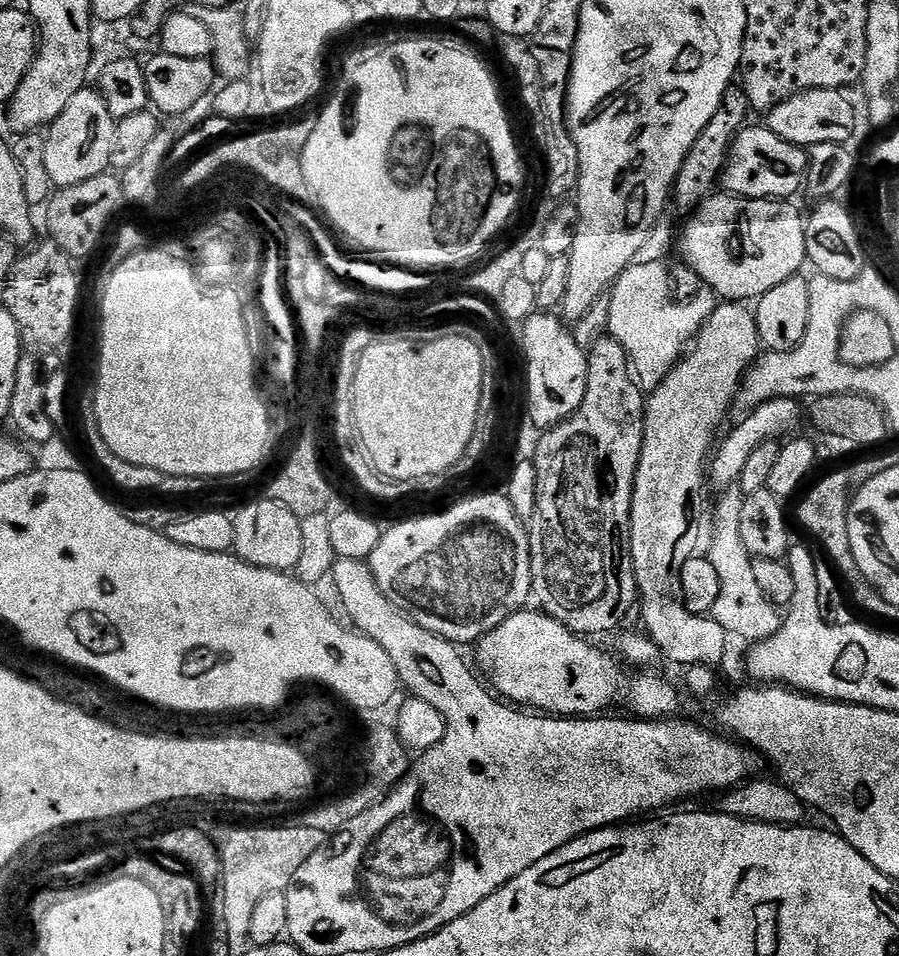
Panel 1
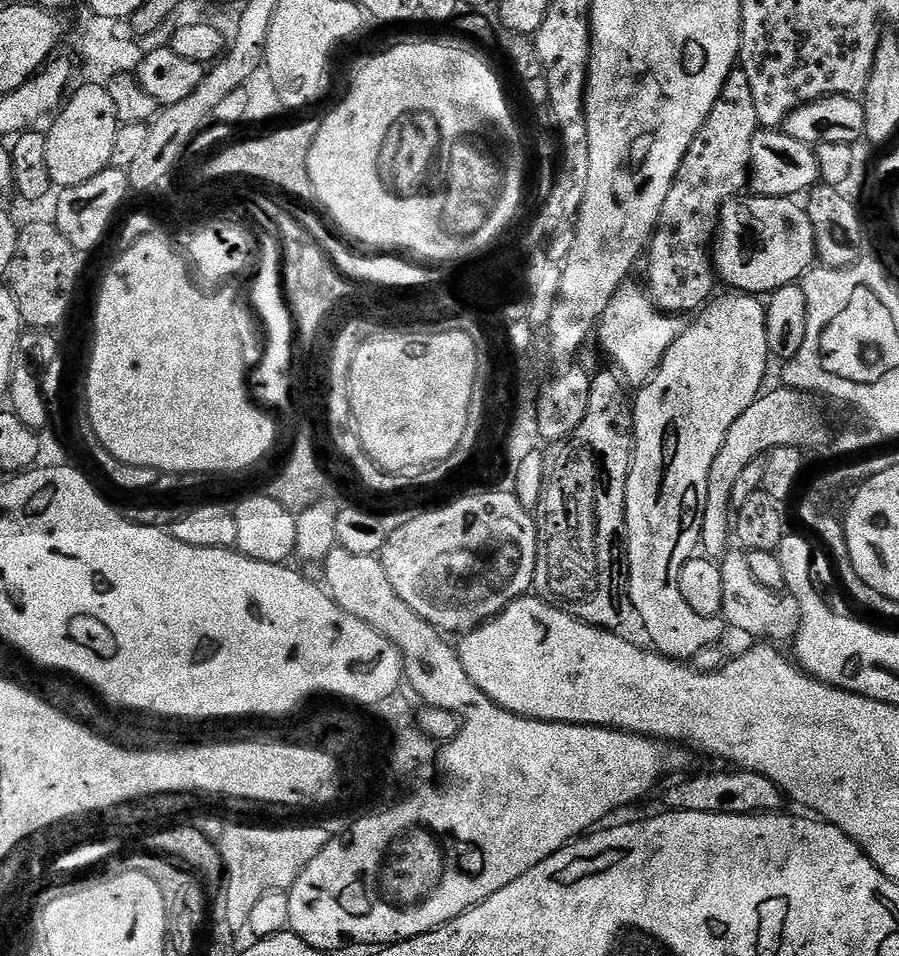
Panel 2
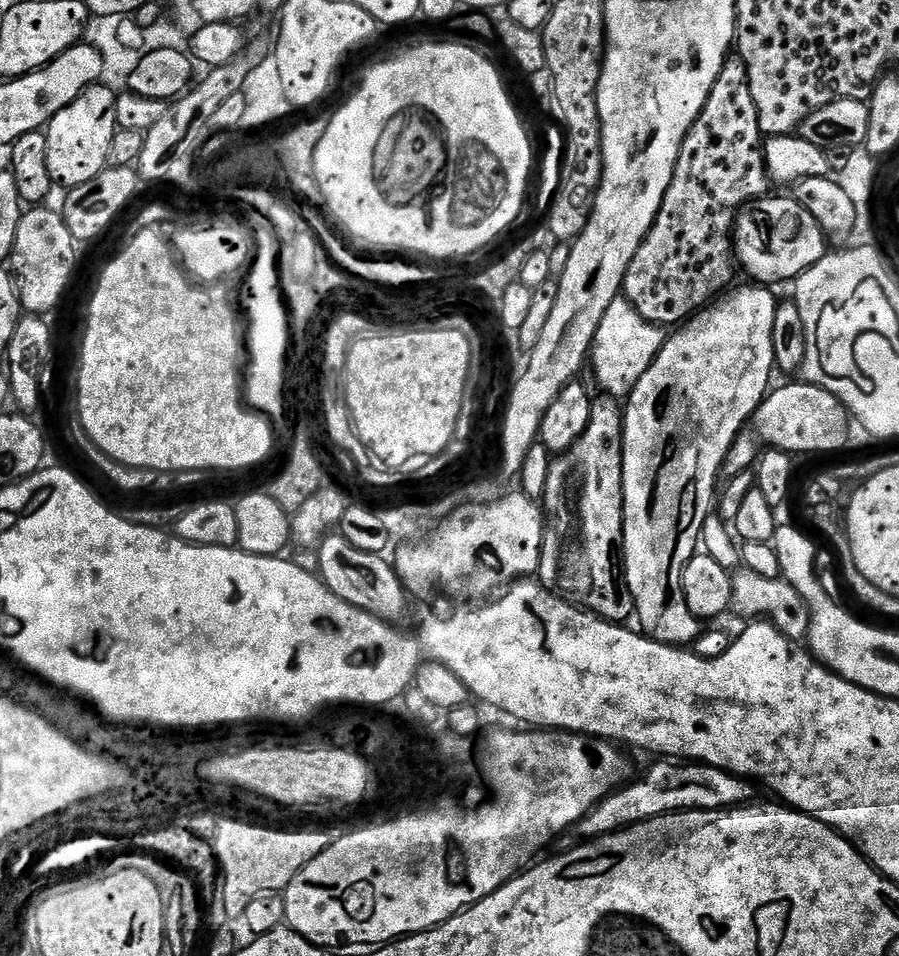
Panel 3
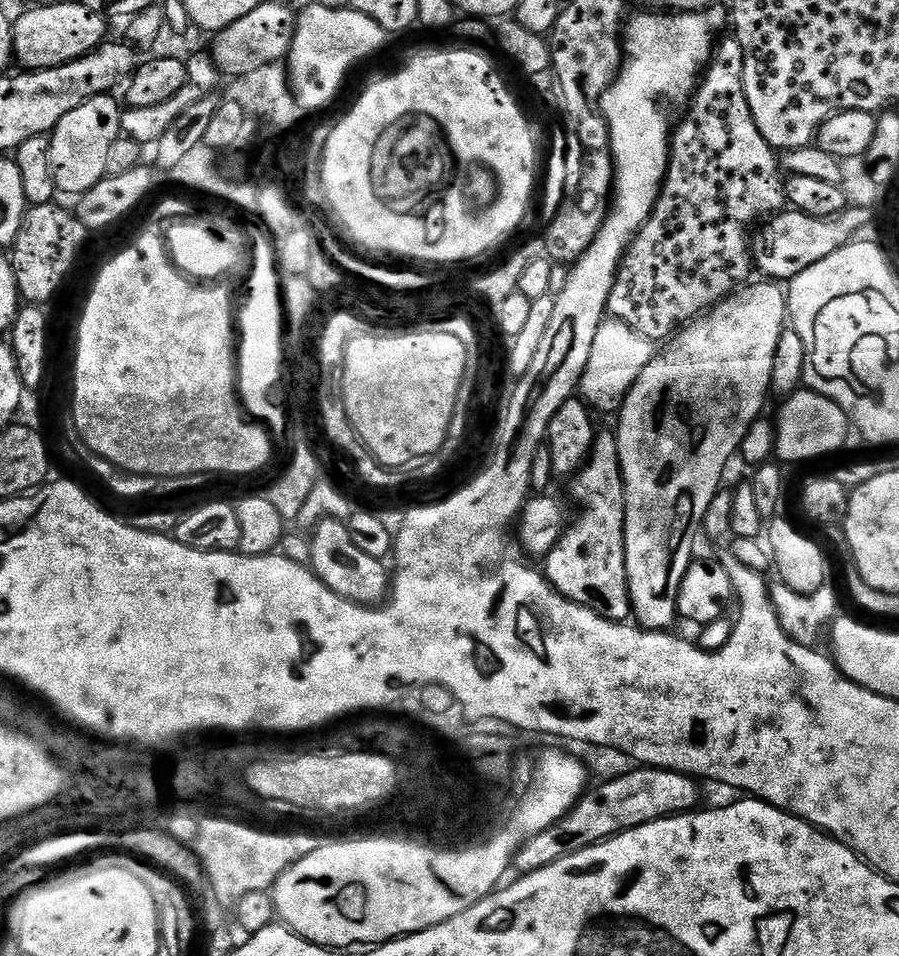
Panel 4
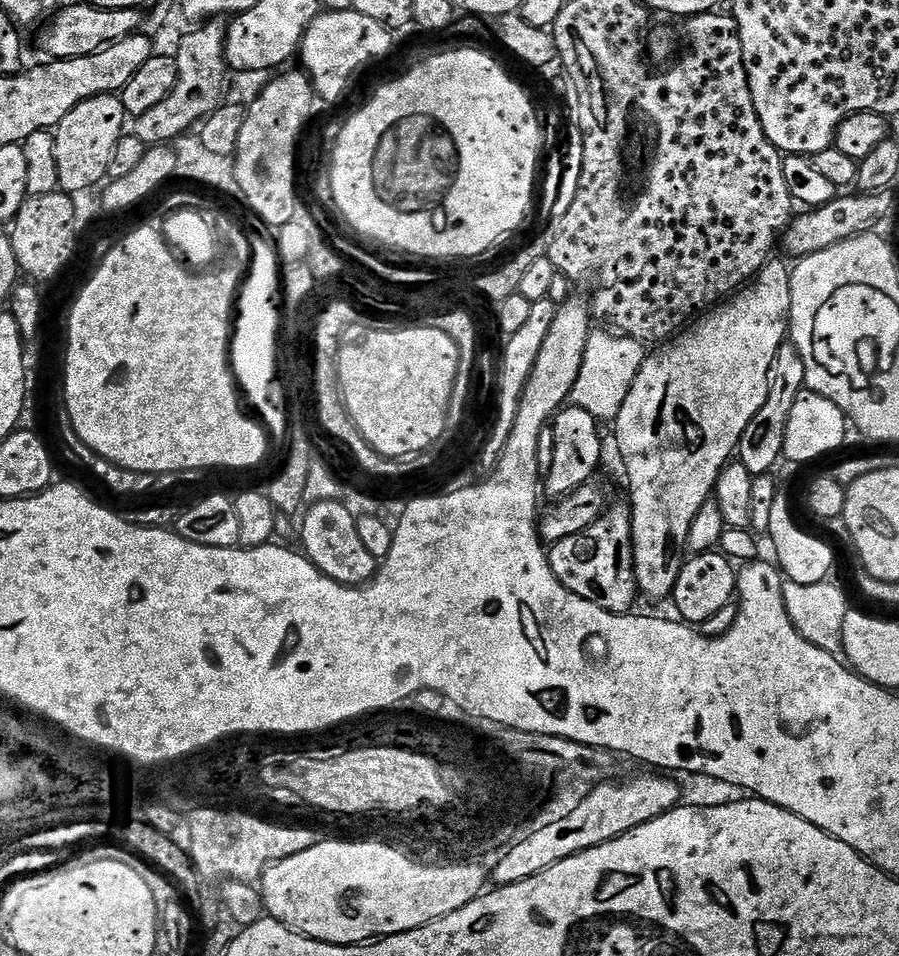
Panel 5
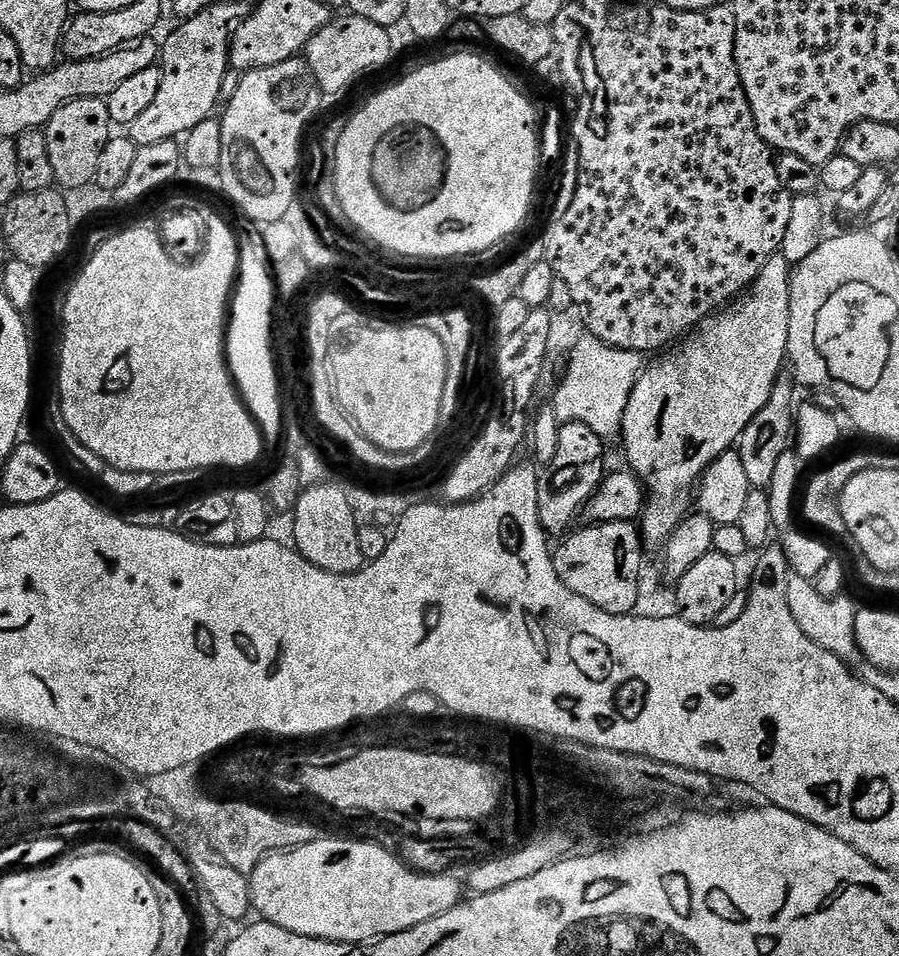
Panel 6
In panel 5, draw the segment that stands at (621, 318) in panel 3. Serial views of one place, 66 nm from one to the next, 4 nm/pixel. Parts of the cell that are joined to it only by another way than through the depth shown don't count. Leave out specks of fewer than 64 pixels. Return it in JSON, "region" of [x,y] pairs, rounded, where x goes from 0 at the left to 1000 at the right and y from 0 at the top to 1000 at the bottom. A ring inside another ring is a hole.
{"region":[[[676,345],[655,346],[647,387],[643,387],[643,400],[638,400],[636,405],[635,422],[652,429],[652,433],[660,435],[664,441],[684,440],[692,429],[692,421],[696,421],[696,412],[701,412],[701,403],[712,390],[717,371],[717,361],[711,356],[682,349]]]}

